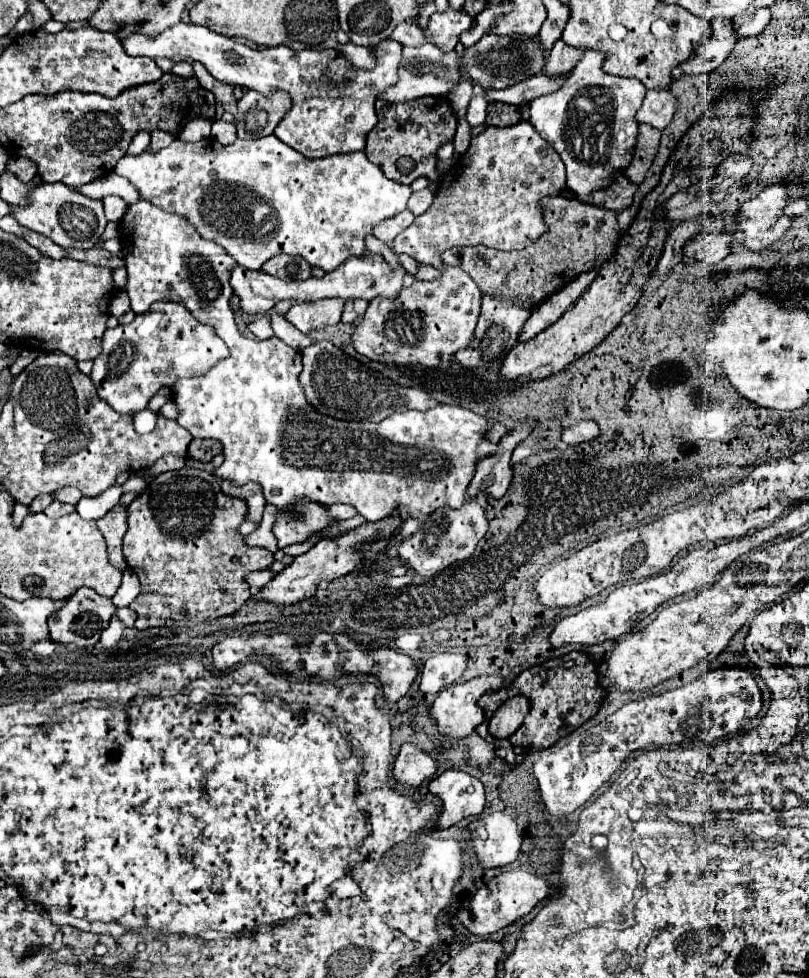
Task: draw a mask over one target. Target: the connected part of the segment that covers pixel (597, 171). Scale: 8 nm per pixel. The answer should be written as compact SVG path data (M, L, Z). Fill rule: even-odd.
M585 50L583 58L577 62L575 70L571 70L563 88L559 88L553 94L547 94L543 98L535 98L529 104L529 110L531 110L529 122L555 148L555 152L559 154L559 158L565 164L567 188L573 190L579 200L590 204L593 190L605 188L611 182L611 174L615 170L629 166L629 162L633 158L635 136L637 136L635 112L639 110L643 96L645 96L645 86L639 80L607 74L601 70L601 64L603 64L601 52Z

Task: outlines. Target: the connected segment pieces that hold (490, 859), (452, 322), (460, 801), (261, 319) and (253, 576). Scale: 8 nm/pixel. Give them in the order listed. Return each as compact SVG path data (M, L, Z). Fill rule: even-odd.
M493 812L469 824L473 846L479 862L485 868L499 868L511 864L521 848L521 834L517 822L505 812Z
M443 264L439 270L439 278L425 282L415 280L409 288L403 288L397 298L375 298L369 302L365 316L357 324L353 332L353 346L359 354L387 364L423 364L423 366L439 366L453 360L457 350L469 346L473 338L473 330L477 324L477 316L481 310L481 290L477 288L475 280L455 266Z
M445 770L429 782L429 790L443 800L437 828L449 828L467 816L479 814L485 806L483 784L463 770Z
M261 314L261 316L257 316L251 324L249 324L249 330L259 338L259 340L267 340L269 336L273 336L273 330L271 330L271 326L269 326L269 316L267 314Z
M261 570L261 572L251 572L249 576L245 576L245 580L249 582L251 590L255 592L255 590L263 588L265 584L269 584L269 582L273 580L273 576L275 576L275 572L271 572L271 570Z

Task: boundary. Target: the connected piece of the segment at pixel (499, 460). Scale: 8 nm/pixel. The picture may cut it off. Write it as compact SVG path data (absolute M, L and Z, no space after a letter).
M517 422L511 432L507 432L497 444L497 452L485 456L477 462L475 476L469 484L469 496L477 496L479 490L485 490L487 496L501 498L511 482L511 452L513 448L531 434L531 422Z

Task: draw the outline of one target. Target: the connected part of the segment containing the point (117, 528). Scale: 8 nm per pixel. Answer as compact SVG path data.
M119 502L103 518L97 520L97 526L103 532L107 546L109 546L107 548L109 560L113 566L119 566L119 568L127 568L127 564L123 560L123 552L121 552L121 542L123 542L123 536L127 532L127 514L129 514L127 506L123 506Z

